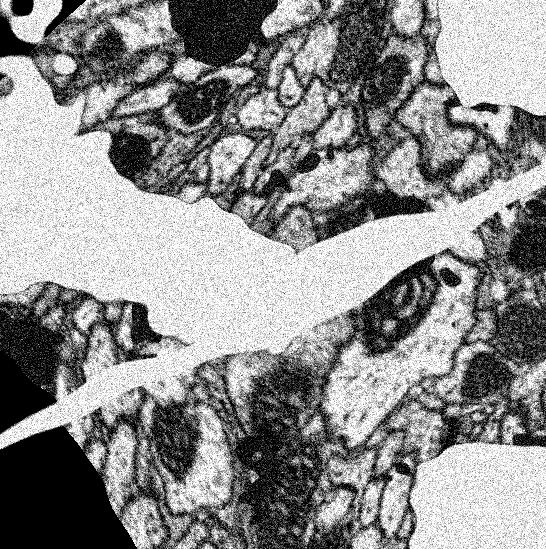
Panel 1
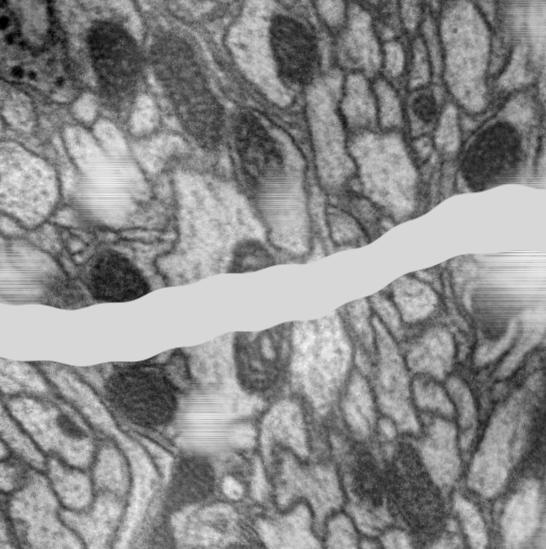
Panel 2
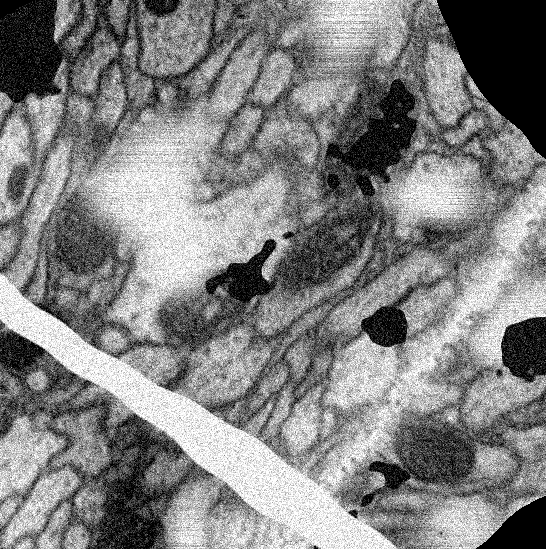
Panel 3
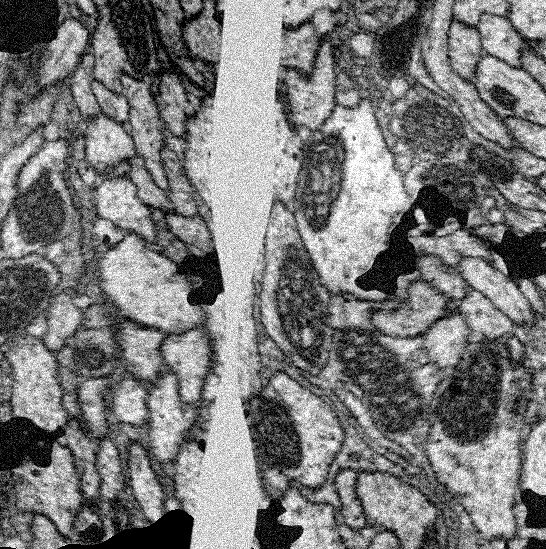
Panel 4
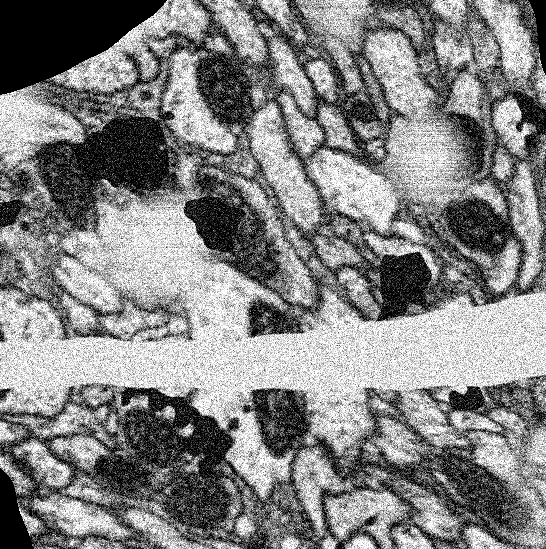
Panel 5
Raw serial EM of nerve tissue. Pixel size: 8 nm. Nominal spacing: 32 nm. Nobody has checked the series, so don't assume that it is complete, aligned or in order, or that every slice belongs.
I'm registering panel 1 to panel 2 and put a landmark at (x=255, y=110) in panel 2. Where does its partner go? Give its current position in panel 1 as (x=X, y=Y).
(x=245, y=430)

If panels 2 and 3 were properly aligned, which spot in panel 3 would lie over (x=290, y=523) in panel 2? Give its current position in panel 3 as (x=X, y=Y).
(x=45, y=434)

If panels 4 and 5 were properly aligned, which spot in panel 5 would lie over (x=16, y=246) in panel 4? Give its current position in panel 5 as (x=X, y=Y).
(x=481, y=193)

